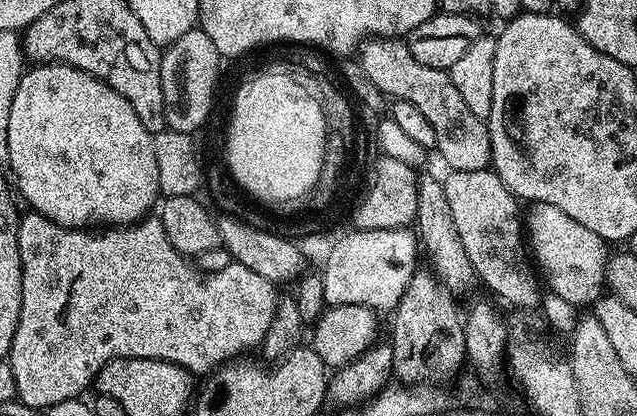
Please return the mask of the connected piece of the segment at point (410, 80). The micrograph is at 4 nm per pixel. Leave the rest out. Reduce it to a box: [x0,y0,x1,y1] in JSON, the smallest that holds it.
[360,36,491,171]

